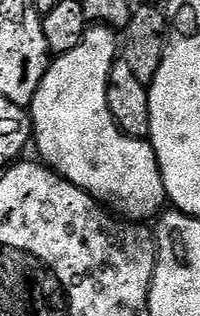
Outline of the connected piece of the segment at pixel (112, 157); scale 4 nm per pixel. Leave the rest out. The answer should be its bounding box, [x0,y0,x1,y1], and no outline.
[28,37,168,222]

